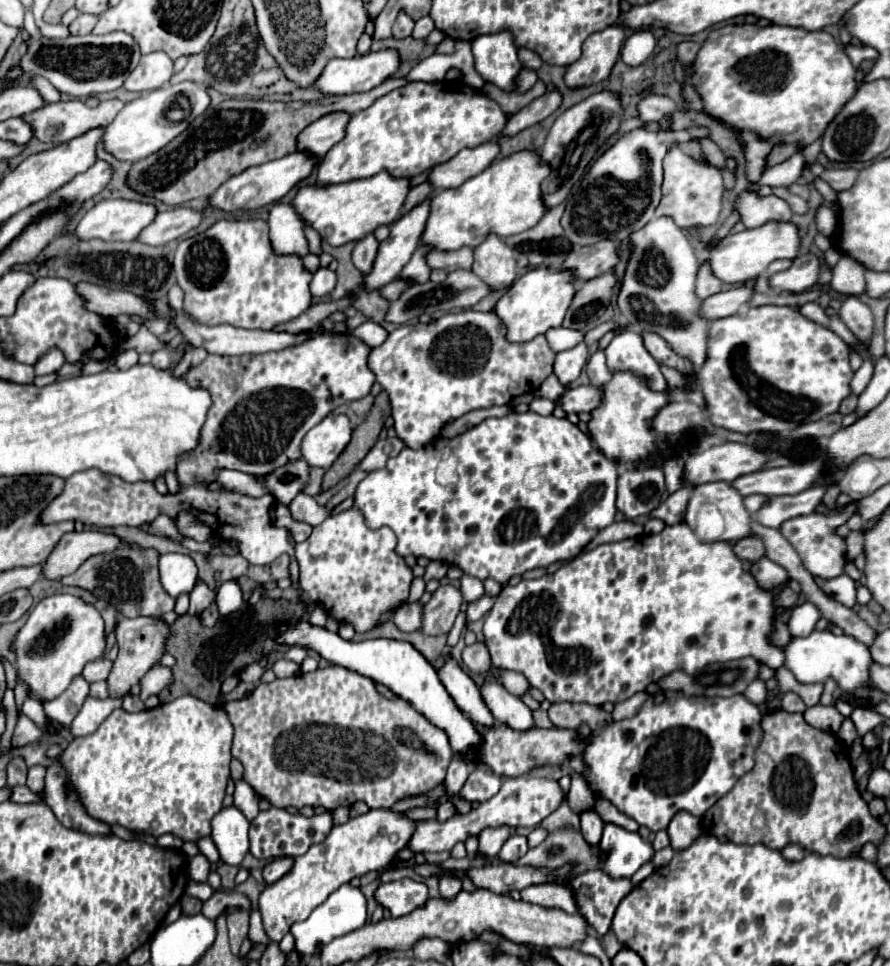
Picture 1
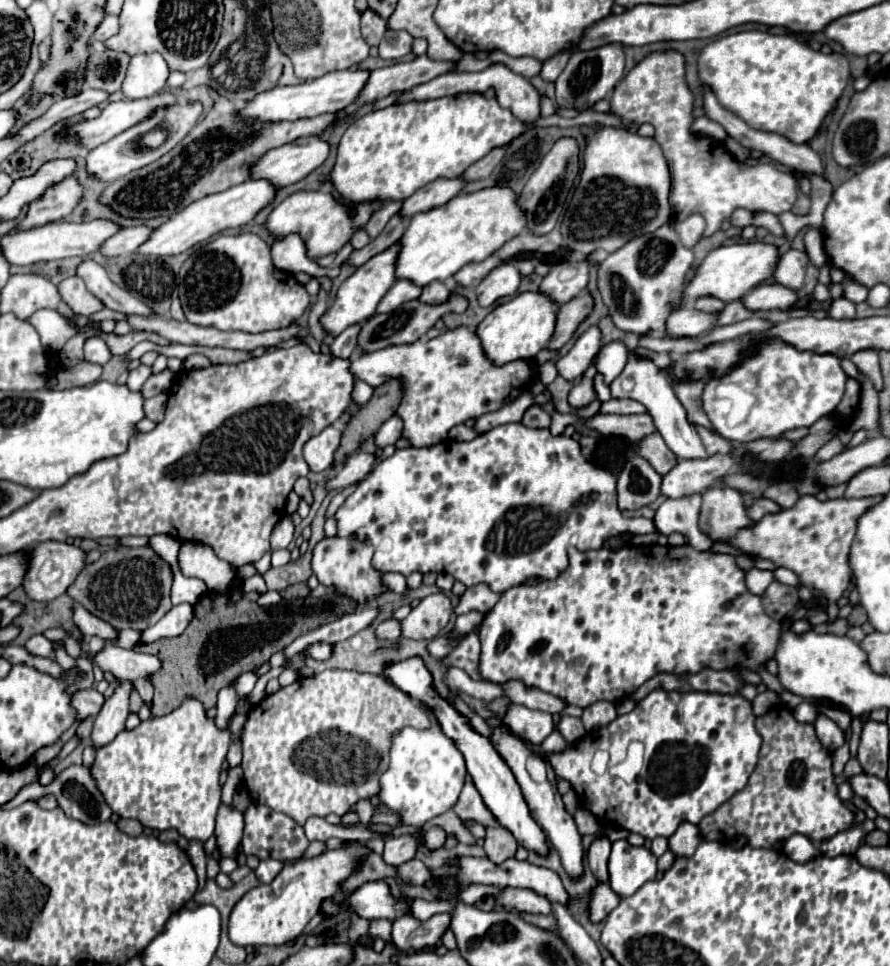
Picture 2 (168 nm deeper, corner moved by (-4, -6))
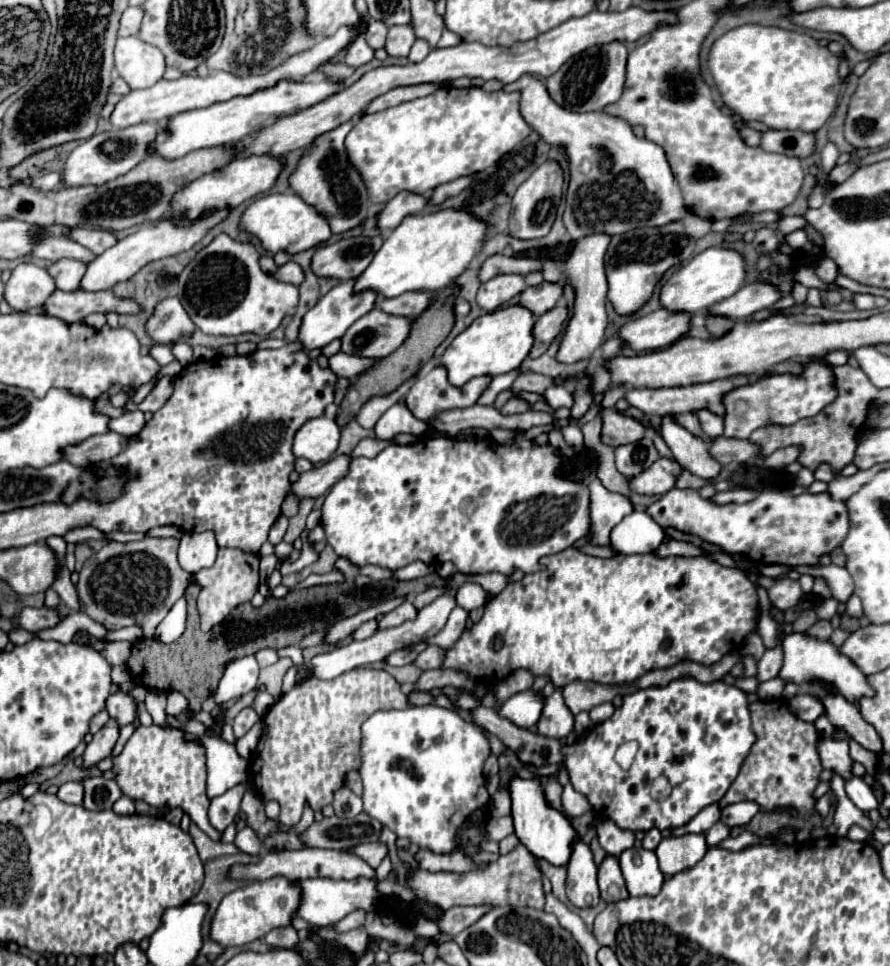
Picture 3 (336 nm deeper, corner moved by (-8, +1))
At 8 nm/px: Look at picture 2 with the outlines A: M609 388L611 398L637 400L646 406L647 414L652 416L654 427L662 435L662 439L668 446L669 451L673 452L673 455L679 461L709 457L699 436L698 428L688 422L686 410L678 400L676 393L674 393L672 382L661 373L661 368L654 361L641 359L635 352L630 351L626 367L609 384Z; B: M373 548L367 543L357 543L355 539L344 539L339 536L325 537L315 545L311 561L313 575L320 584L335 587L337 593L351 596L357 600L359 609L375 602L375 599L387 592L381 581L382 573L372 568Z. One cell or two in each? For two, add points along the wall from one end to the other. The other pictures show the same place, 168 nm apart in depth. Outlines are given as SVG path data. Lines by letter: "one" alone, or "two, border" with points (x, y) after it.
A: one
B: one

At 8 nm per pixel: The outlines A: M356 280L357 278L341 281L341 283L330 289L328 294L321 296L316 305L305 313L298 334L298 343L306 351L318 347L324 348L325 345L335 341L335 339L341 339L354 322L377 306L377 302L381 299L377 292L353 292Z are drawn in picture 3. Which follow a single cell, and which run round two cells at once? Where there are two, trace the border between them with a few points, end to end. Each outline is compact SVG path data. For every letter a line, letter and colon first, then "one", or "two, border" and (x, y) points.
A: one

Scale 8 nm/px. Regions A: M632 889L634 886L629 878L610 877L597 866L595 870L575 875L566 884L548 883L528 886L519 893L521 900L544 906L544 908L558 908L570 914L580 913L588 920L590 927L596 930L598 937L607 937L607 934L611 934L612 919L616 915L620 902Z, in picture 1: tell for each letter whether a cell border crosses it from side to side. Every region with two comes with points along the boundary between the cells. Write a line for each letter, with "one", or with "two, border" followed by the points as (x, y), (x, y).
A: two, border (566, 883), (575, 893), (579, 912)

